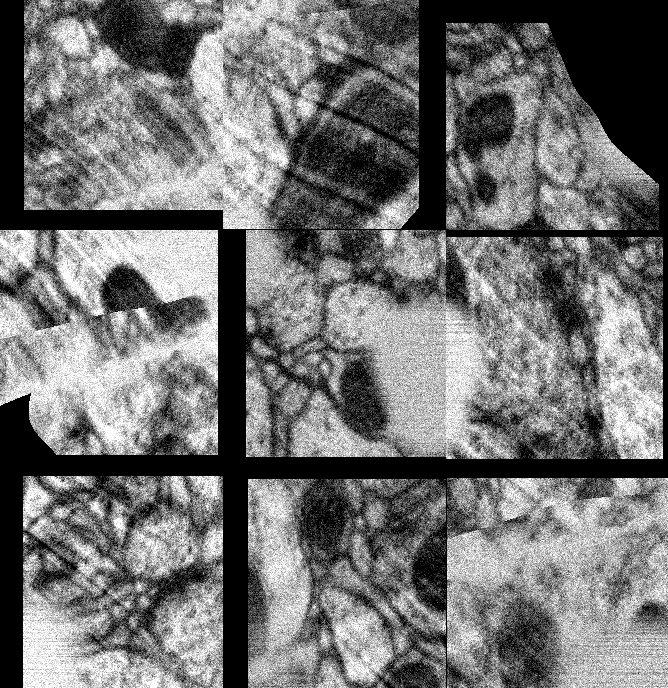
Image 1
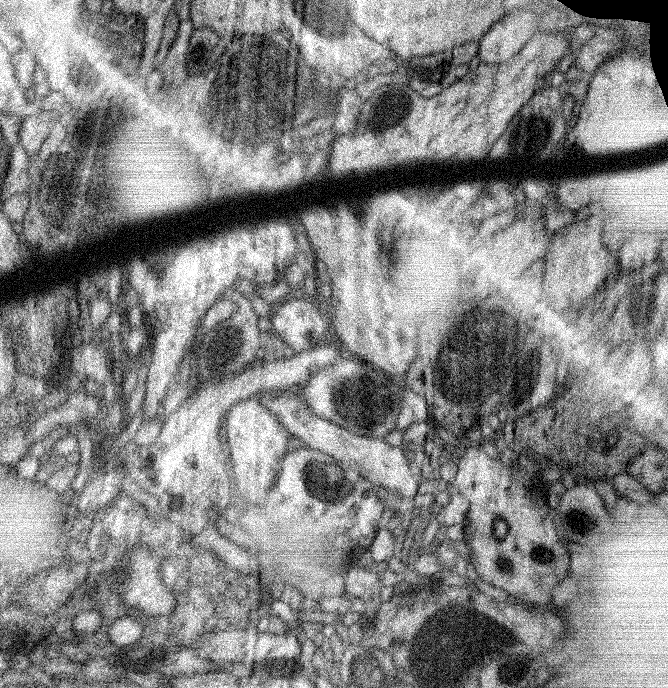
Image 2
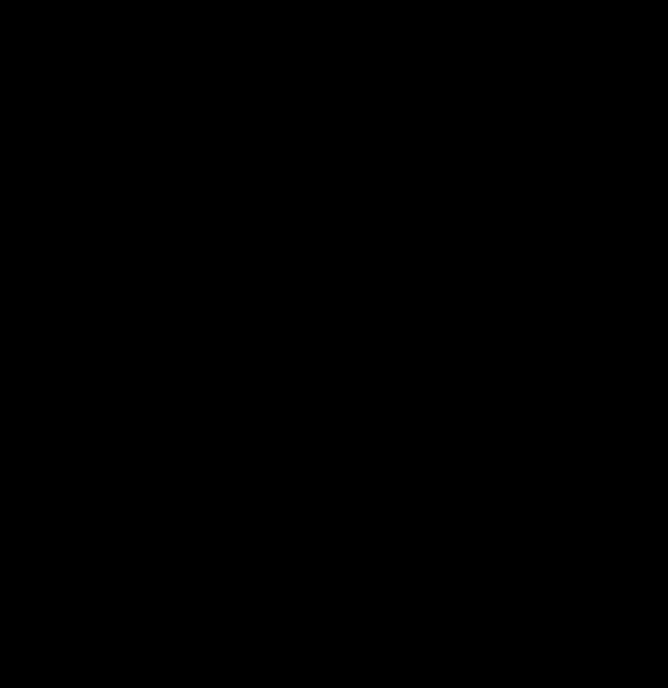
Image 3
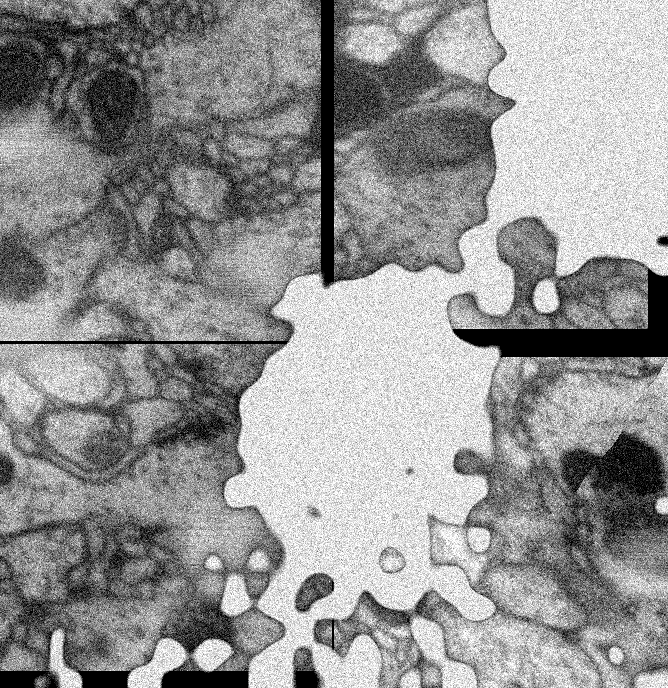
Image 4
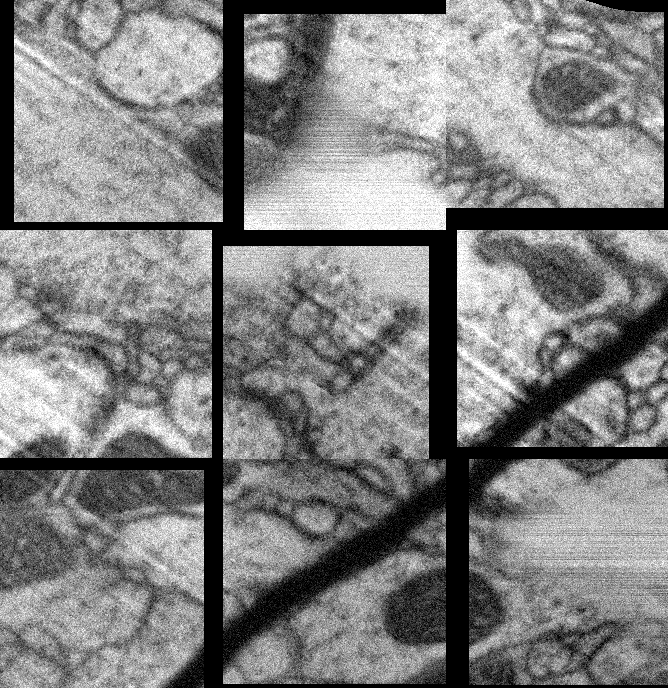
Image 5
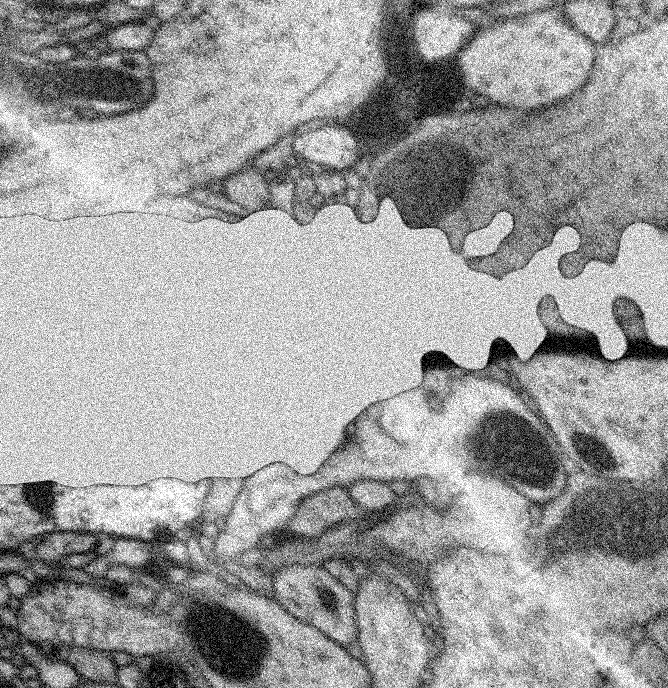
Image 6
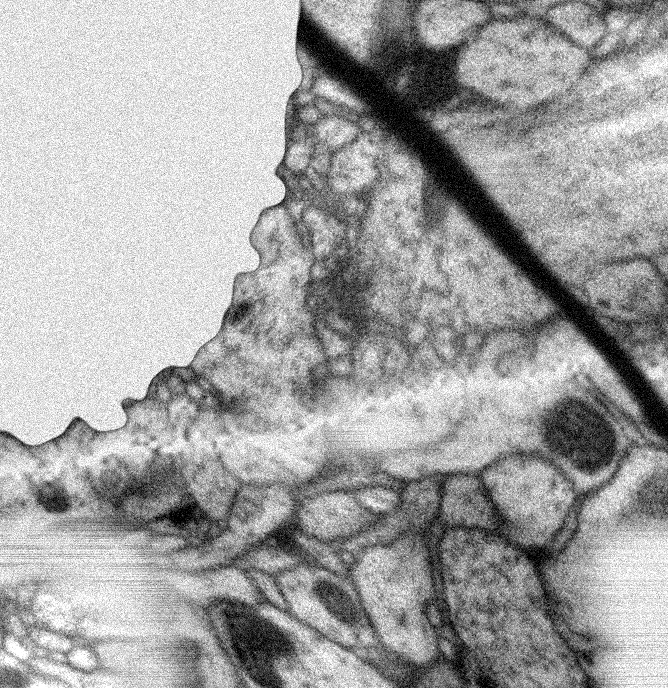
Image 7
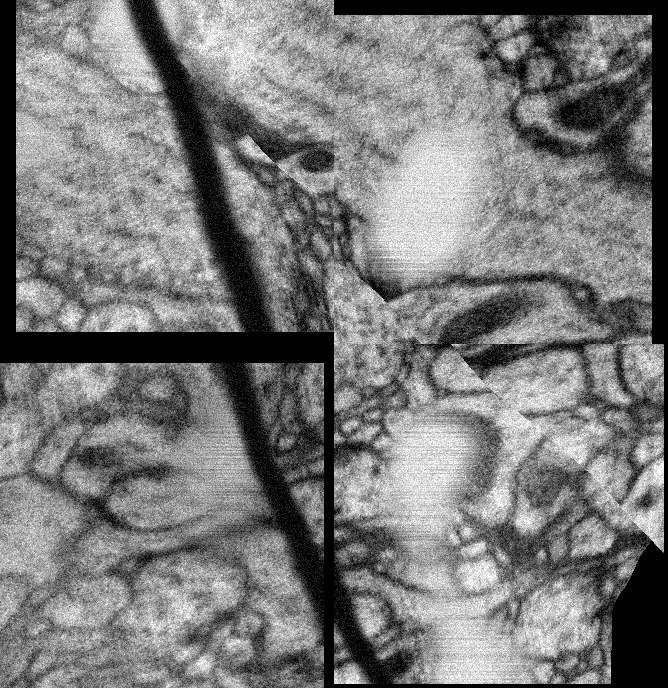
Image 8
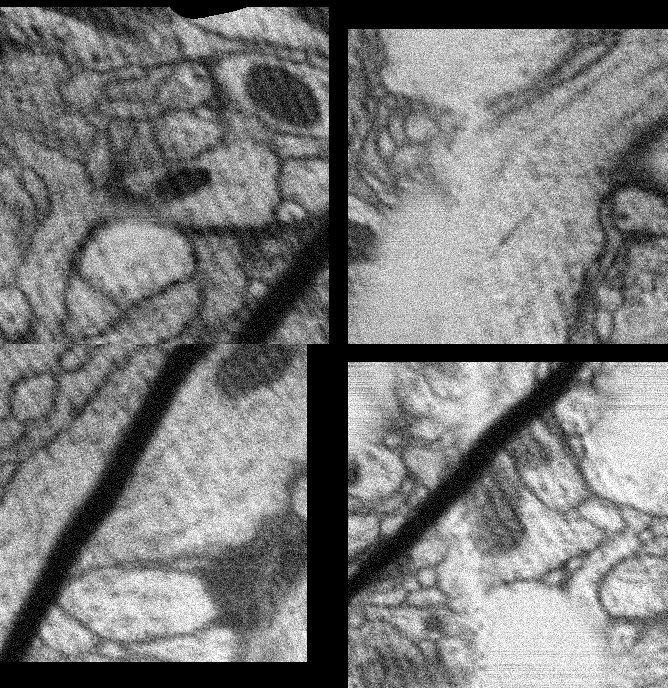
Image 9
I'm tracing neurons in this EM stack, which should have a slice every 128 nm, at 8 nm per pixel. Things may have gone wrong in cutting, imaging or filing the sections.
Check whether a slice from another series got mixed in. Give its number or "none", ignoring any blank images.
2

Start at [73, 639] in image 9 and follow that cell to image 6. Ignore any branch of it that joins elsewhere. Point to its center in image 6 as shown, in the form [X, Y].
[592, 13]

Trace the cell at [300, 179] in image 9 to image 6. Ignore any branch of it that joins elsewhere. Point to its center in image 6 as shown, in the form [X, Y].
[325, 509]

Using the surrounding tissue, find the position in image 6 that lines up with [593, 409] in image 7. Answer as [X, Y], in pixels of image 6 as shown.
[544, 433]

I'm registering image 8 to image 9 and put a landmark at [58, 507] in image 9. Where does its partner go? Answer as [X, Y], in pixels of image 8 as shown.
[55, 198]

